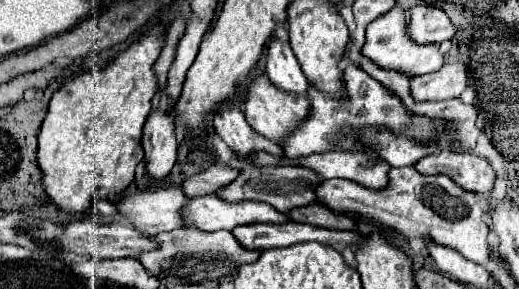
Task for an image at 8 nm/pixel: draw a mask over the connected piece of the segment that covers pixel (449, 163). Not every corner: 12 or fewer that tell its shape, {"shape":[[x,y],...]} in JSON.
{"shape":[[440,151],[412,165],[448,175],[464,191],[488,195],[496,173],[474,153]]}

